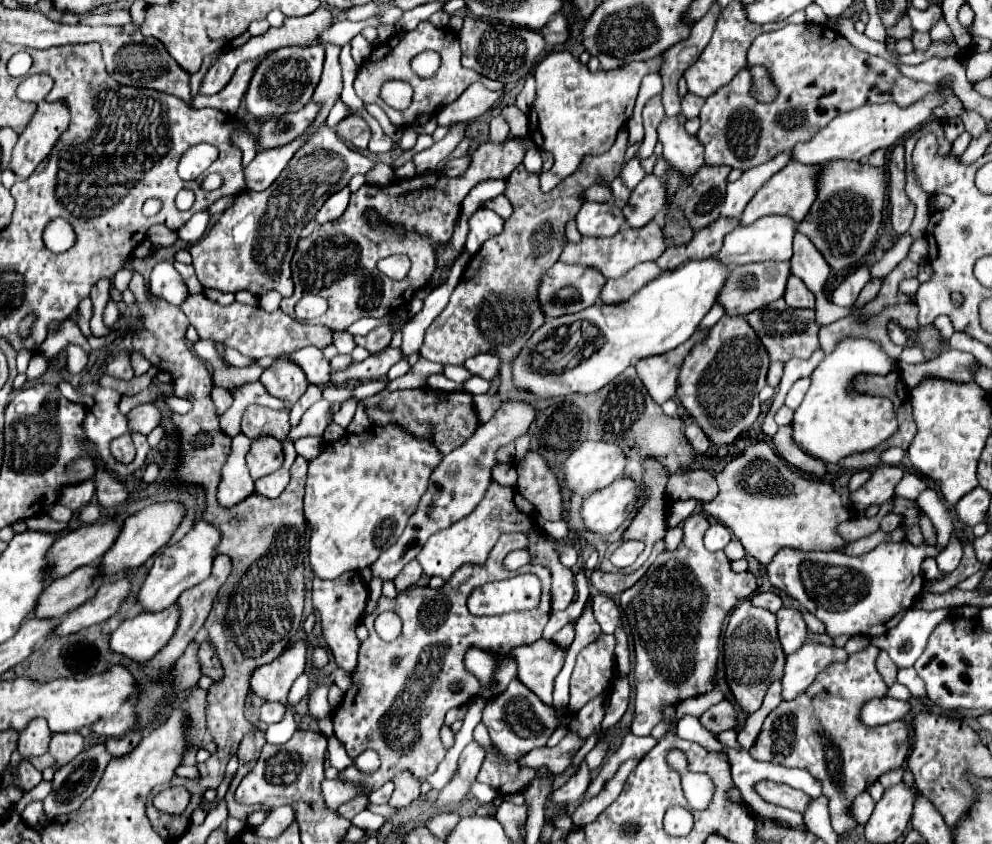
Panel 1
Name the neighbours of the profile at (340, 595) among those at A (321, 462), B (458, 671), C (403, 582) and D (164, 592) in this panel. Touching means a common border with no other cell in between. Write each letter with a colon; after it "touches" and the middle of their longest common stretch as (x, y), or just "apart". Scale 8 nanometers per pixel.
A: touches (335, 577)
B: touches (356, 665)
C: apart
D: apart

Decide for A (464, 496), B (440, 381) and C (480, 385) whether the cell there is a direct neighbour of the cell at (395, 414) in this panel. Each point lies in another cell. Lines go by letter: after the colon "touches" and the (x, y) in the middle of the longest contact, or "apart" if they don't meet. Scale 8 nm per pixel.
A: touches (464, 442)
B: touches (443, 390)
C: touches (468, 392)

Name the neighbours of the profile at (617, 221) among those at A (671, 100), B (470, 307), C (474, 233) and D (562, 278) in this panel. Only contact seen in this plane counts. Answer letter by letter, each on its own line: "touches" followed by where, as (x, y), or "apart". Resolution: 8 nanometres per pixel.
A: apart
B: touches (578, 210)
C: apart
D: apart

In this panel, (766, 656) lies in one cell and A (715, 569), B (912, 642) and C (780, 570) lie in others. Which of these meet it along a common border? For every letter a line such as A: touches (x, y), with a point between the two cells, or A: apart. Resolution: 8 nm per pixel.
A: touches (737, 604)
B: apart
C: apart

